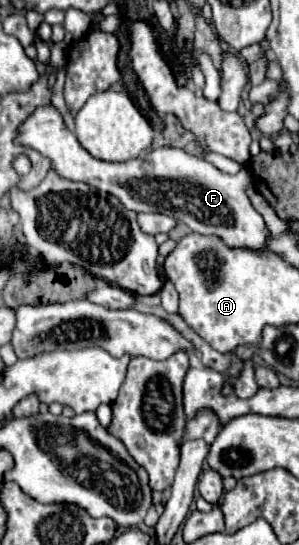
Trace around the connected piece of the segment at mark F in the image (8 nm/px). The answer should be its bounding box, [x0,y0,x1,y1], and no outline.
[16,107,270,251]

